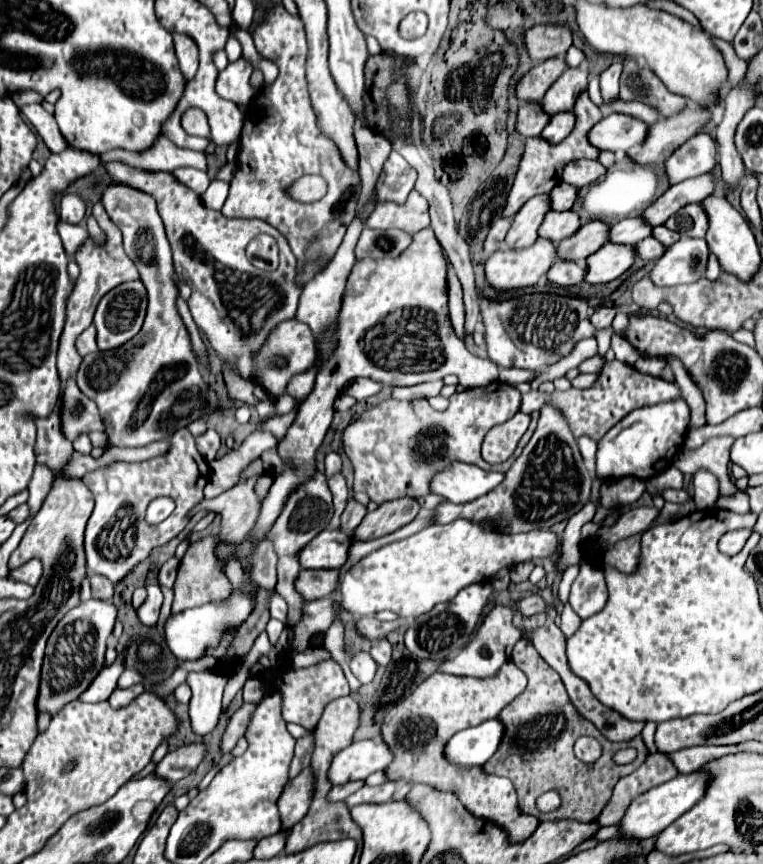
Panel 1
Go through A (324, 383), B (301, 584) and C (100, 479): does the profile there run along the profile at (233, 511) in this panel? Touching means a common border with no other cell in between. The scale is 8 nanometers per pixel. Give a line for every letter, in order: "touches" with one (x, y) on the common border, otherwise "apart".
A: touches (258, 515)
B: apart
C: touches (197, 505)

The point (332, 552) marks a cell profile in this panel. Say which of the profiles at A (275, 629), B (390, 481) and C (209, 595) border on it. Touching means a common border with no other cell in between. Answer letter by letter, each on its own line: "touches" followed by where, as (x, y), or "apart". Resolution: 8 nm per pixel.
A: apart
B: apart
C: apart

